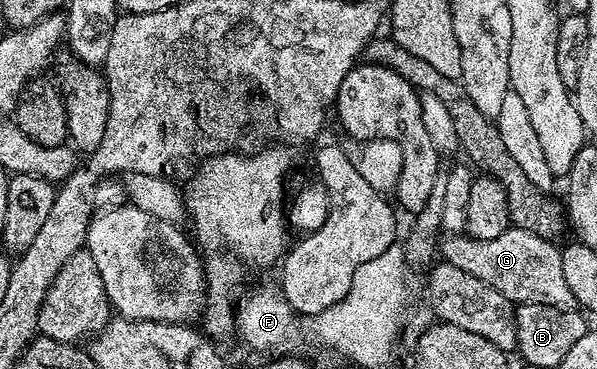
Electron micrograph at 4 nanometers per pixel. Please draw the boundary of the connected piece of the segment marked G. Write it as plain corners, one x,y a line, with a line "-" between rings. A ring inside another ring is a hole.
510,226
492,240
475,240
464,233
450,234
440,239
439,254
444,261
455,264
455,268
471,272
471,276
501,292
514,305
546,304
564,310
578,307
564,279
560,247
533,232

